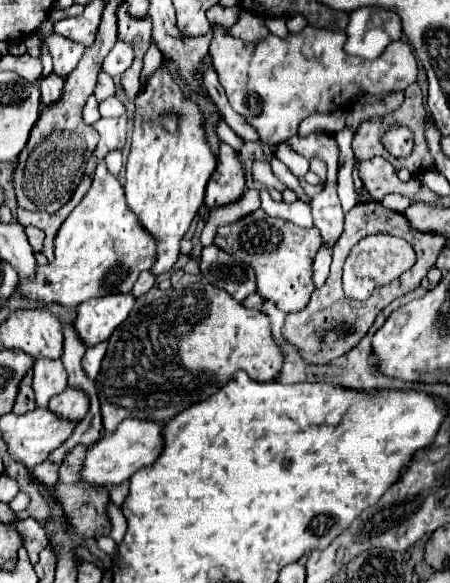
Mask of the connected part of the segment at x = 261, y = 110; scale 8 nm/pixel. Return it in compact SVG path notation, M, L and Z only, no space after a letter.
M214 26L210 58L230 106L246 118L264 144L276 146L296 136L298 124L314 112L330 112L346 106L358 92L380 96L384 92L404 90L418 78L416 58L402 40L392 42L376 60L348 56L342 46L344 32L324 34L324 30L312 30L312 26L306 26L300 34L288 34L284 40L270 34L258 44L238 42L224 26Z

